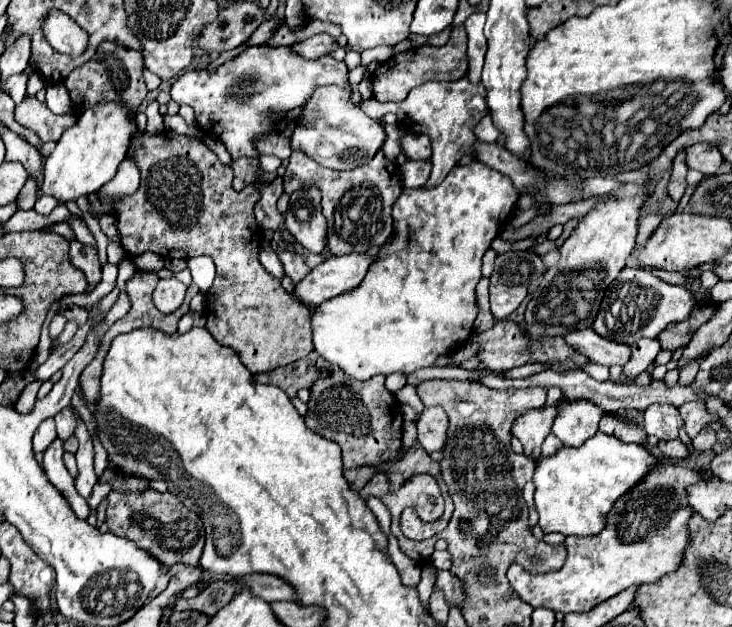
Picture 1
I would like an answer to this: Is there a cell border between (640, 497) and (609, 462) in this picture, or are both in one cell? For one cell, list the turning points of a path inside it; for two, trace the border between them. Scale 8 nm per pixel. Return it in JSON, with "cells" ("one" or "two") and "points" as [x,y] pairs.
{"cells":"two","points":[[600,534],[606,528],[607,516],[612,512],[617,500],[620,500],[621,496],[629,493],[633,488],[638,487],[662,461]]}

